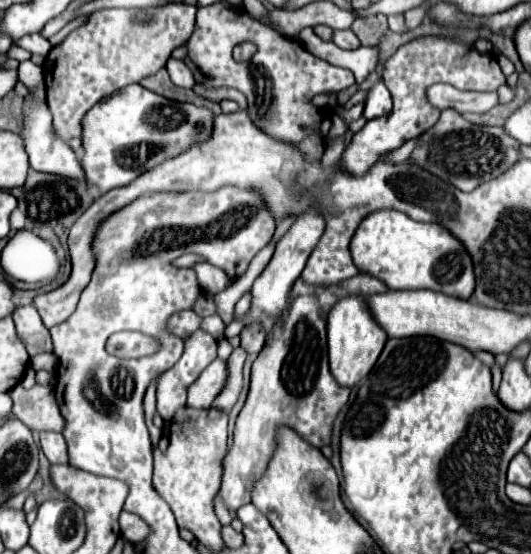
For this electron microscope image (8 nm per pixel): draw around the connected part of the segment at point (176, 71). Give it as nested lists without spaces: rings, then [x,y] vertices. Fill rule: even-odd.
[[[170,57],[166,63],[166,69],[168,69],[168,75],[174,85],[178,85],[178,87],[192,87],[194,85],[194,75],[182,59]]]

